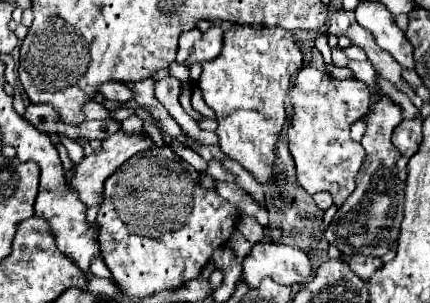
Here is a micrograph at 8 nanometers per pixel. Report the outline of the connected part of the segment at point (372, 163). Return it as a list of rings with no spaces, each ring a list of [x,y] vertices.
[[[376,82],[376,88],[378,88],[378,96],[380,96],[380,102],[376,102],[364,116],[362,116],[362,122],[366,124],[366,134],[362,138],[362,146],[366,150],[366,158],[364,158],[364,164],[362,164],[362,170],[358,174],[358,180],[356,180],[356,190],[348,196],[348,200],[344,202],[344,206],[336,212],[332,224],[326,228],[326,240],[336,246],[342,254],[368,254],[368,256],[384,256],[388,250],[394,248],[396,244],[396,236],[398,236],[398,230],[400,230],[400,222],[402,222],[402,192],[404,192],[404,184],[398,180],[396,176],[396,160],[400,158],[400,152],[394,148],[390,136],[394,132],[394,128],[402,122],[402,114],[400,114],[400,106],[394,104],[378,86]]]

